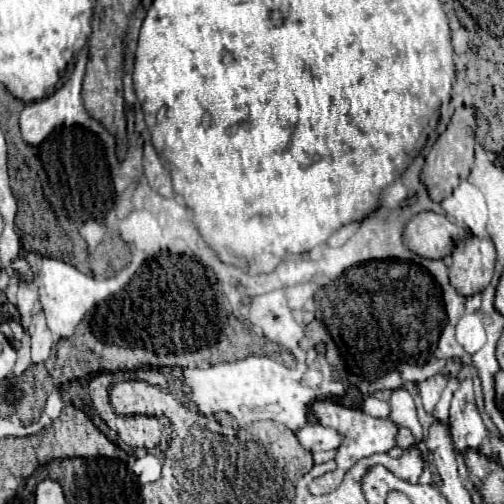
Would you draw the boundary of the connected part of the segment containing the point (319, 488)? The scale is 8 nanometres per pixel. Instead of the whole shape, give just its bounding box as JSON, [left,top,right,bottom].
[309,400,397,494]

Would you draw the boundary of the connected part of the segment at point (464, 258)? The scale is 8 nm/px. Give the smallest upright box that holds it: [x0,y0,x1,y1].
[449,236,495,296]

